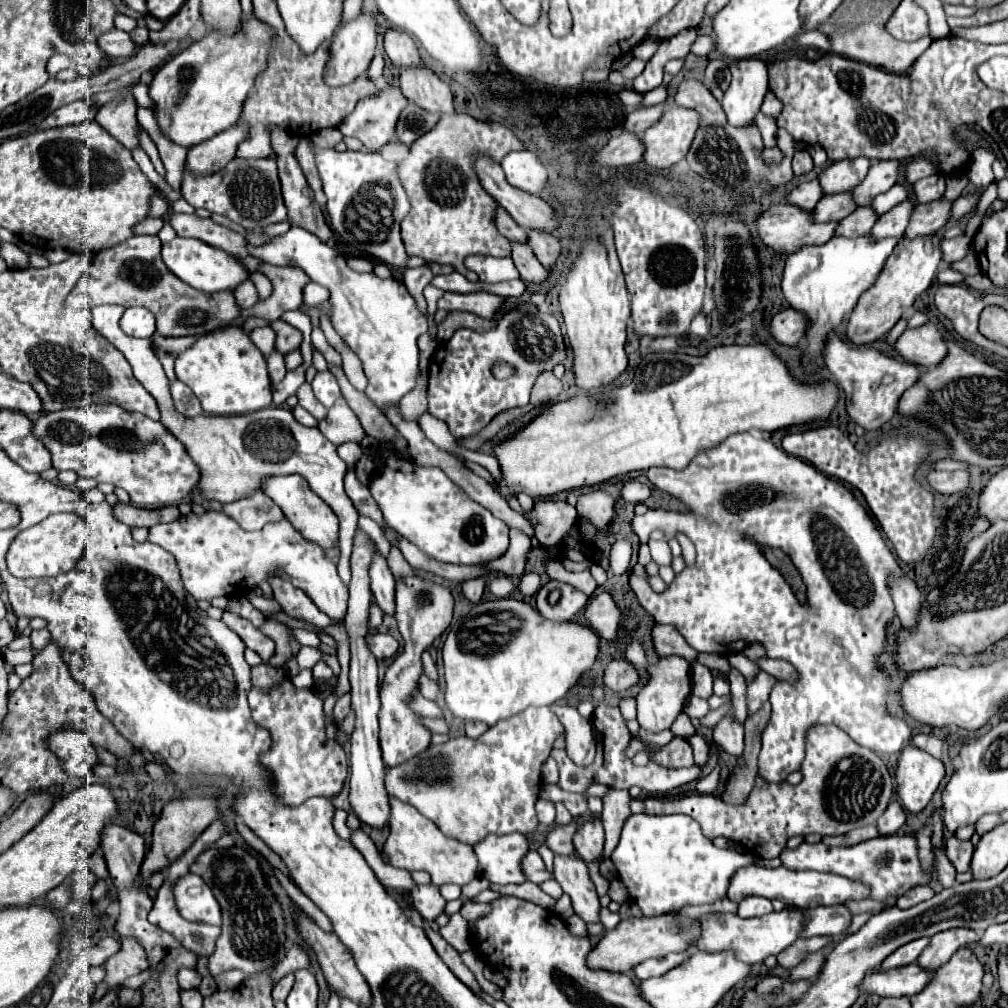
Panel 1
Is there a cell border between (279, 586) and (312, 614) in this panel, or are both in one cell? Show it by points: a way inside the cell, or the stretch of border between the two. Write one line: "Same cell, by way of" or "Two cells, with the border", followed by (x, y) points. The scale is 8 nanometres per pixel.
Same cell, by way of (285, 599), (306, 603)

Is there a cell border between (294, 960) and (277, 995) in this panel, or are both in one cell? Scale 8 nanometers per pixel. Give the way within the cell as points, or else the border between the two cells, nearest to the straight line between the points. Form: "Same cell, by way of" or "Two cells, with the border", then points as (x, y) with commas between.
Two cells, with the border (273, 984), (276, 984), (280, 979), (282, 979), (282, 977), (285, 977), (290, 973), (294, 974)

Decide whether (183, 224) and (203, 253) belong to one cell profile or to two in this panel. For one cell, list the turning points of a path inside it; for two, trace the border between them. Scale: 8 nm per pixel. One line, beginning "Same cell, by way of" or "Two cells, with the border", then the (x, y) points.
Two cells, with the border (177, 236), (200, 239), (204, 243), (209, 243), (212, 247), (226, 251), (226, 253), (238, 258), (251, 274)

